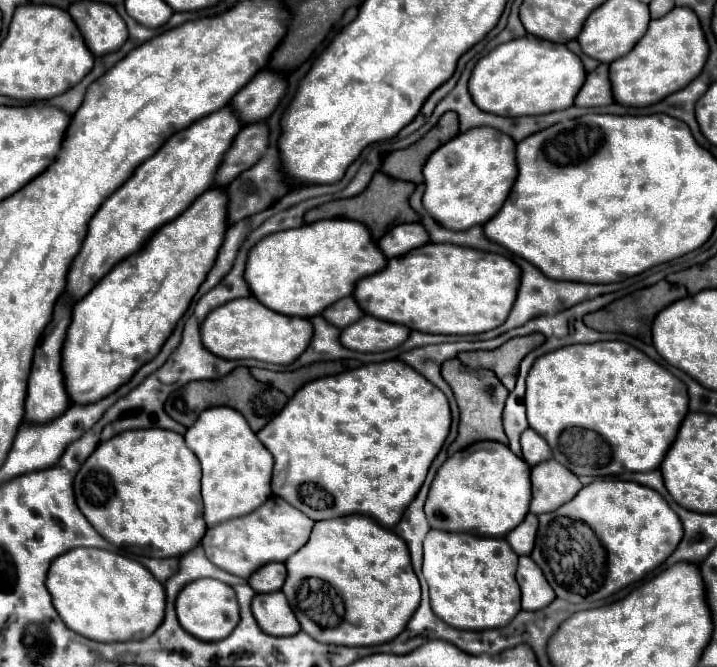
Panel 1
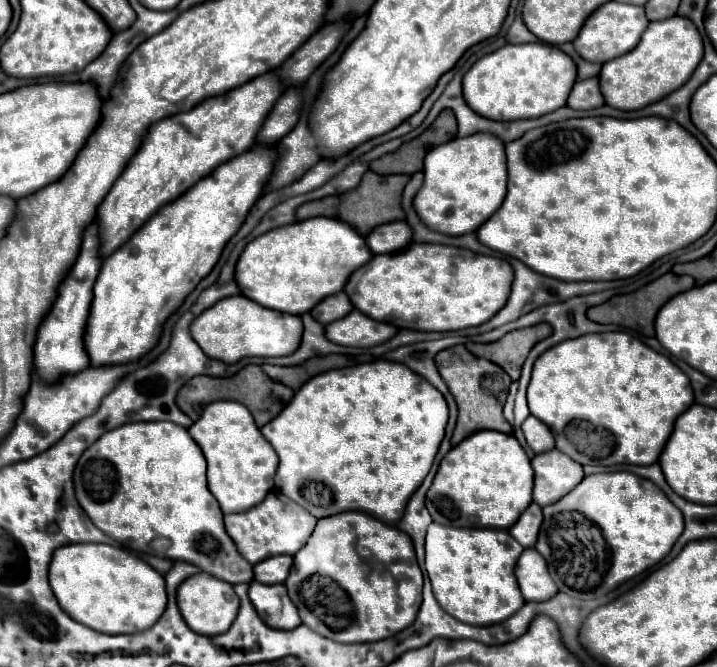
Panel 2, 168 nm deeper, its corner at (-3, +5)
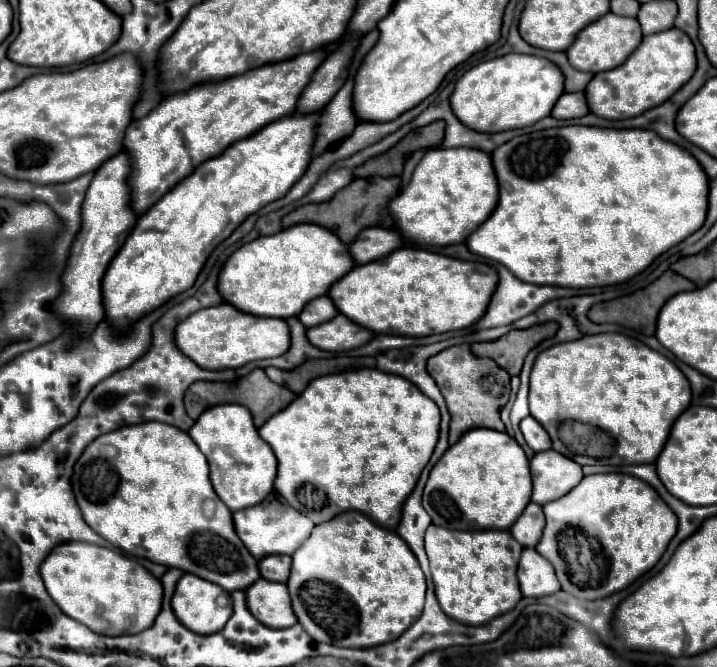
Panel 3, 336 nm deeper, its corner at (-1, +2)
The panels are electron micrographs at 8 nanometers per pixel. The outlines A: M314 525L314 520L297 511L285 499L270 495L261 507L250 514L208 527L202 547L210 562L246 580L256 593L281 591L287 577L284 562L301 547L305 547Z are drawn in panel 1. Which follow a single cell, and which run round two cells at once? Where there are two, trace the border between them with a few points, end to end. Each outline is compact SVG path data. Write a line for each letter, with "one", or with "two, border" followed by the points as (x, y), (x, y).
A: two, border (283, 563), (280, 561), (265, 563), (246, 581)

